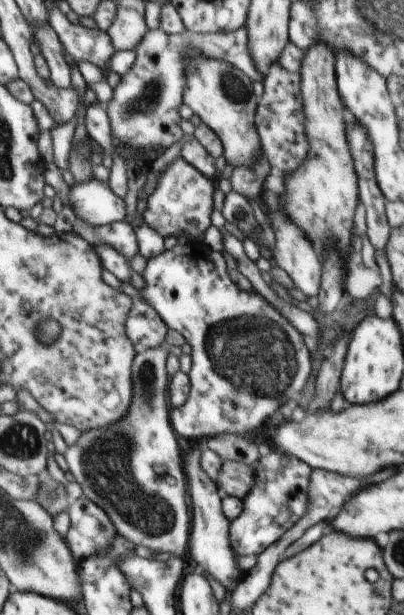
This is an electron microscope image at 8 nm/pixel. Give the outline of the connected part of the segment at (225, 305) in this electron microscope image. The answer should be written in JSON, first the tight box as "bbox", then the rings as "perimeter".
{"bbox":[140,241,311,442],"perimeter":[[[197,241],[189,242],[186,245],[177,244],[172,251],[164,250],[157,257],[147,260],[147,268],[142,274],[145,279],[146,287],[140,294],[142,298],[161,316],[161,319],[166,323],[167,327],[176,329],[183,335],[189,345],[192,347],[191,357],[192,366],[190,369],[190,392],[187,401],[181,407],[173,408],[170,411],[171,425],[177,435],[183,435],[187,439],[195,439],[195,441],[203,442],[204,439],[221,434],[229,434],[236,429],[247,429],[253,427],[253,421],[273,421],[281,419],[278,411],[279,407],[287,401],[291,401],[295,395],[301,393],[301,389],[305,387],[309,375],[311,375],[311,353],[307,349],[307,345],[303,342],[303,335],[298,329],[287,321],[276,307],[273,307],[260,293],[255,290],[245,291],[238,285],[233,283],[229,277],[229,270],[227,270],[227,263],[223,258],[221,252],[213,251],[207,244]]]}

